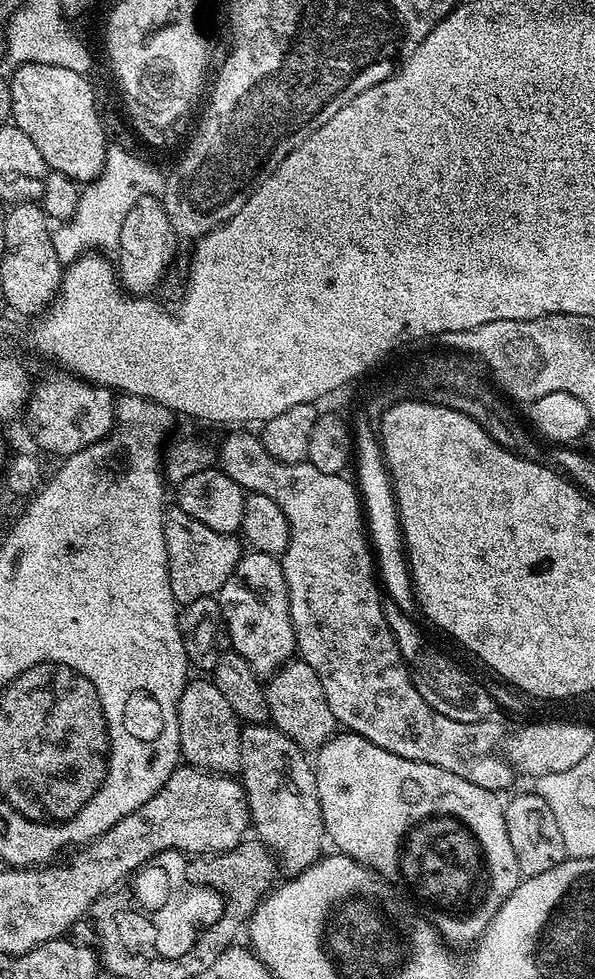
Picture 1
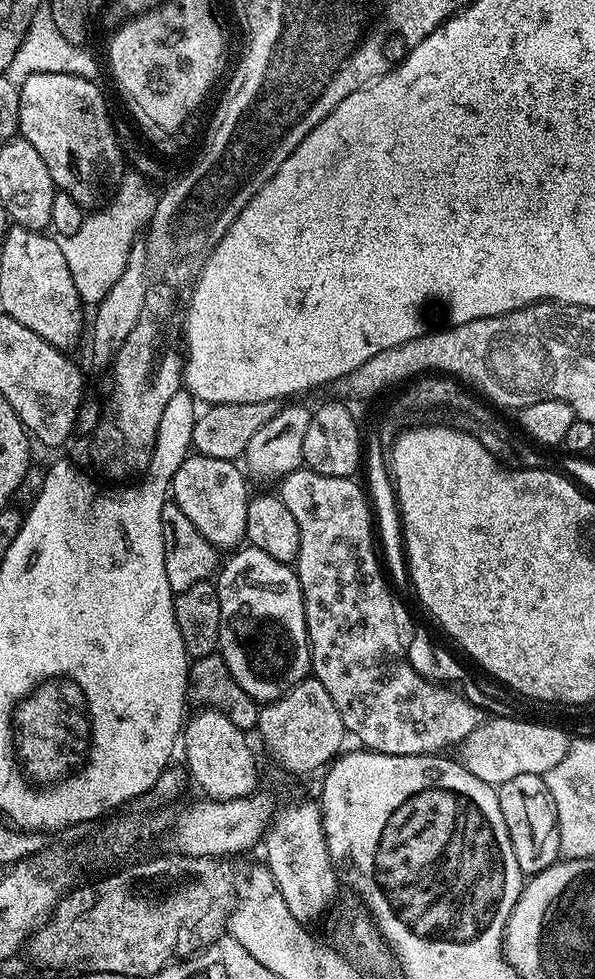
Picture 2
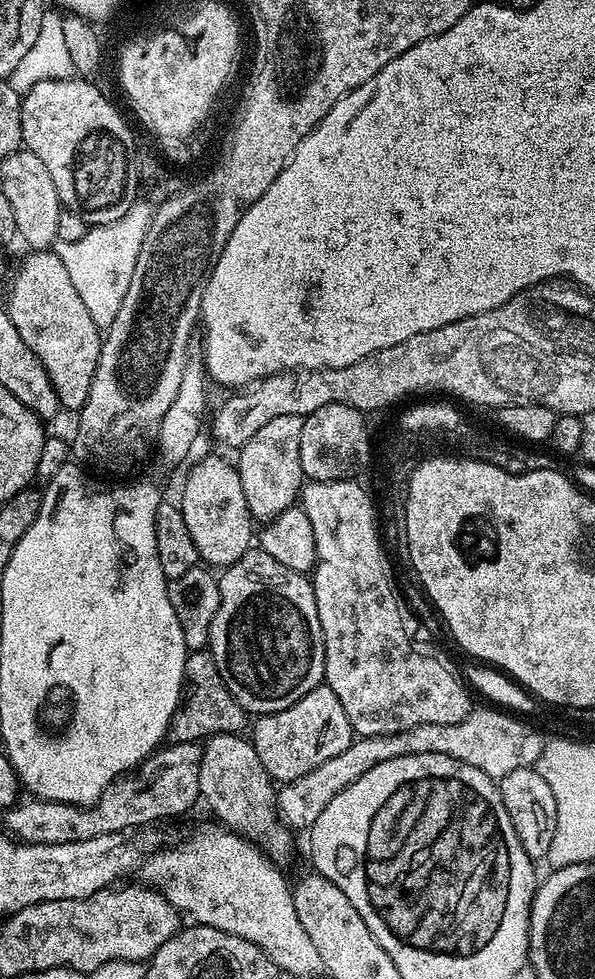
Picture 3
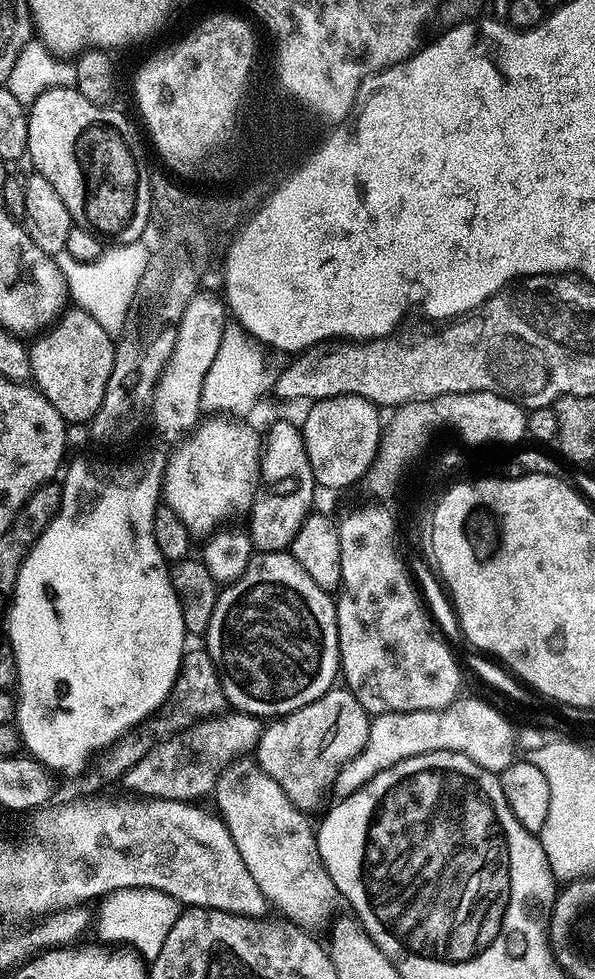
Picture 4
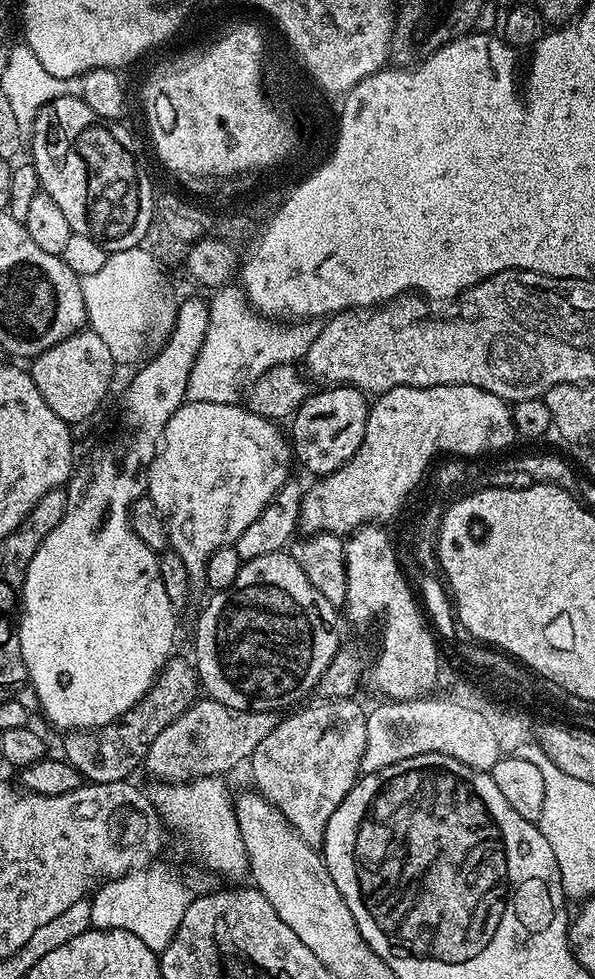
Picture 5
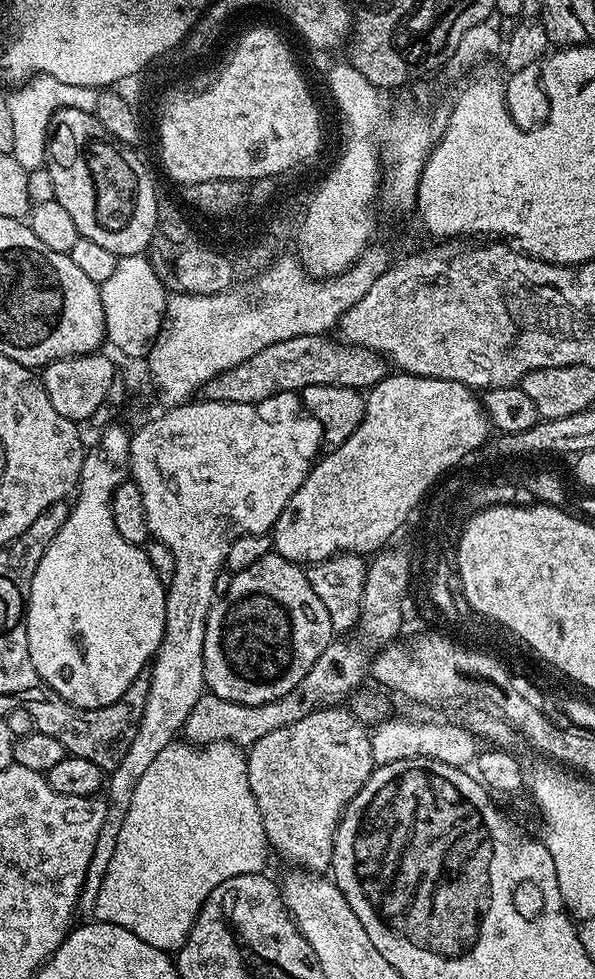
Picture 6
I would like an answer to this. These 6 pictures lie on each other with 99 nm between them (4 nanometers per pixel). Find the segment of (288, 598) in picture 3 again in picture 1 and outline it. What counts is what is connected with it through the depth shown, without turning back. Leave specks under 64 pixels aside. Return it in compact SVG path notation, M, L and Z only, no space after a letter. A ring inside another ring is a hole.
M255 550L245 551L240 557L234 574L230 574L230 578L226 578L226 582L220 588L218 599L220 612L224 616L223 627L226 629L226 636L232 639L231 651L246 658L246 662L254 669L257 676L271 678L277 670L284 667L297 655L296 635L290 618L288 587L280 560L277 557Z

